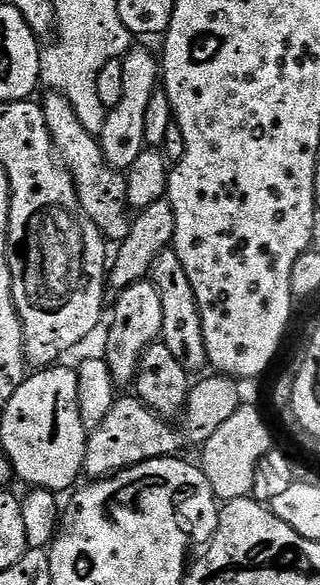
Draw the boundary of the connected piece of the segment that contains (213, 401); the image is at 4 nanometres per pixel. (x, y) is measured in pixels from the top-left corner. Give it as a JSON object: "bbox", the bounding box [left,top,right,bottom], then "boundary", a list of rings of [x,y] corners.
{"bbox":[84,373,243,481],"boundary":[[[220,373],[210,374],[210,379],[201,379],[192,384],[189,400],[183,408],[181,427],[168,427],[166,420],[152,411],[147,404],[136,397],[119,397],[113,402],[111,413],[103,417],[103,425],[88,436],[84,474],[90,480],[96,481],[117,472],[133,467],[148,459],[173,457],[178,454],[180,447],[203,445],[235,413],[243,406],[238,380]]]}

